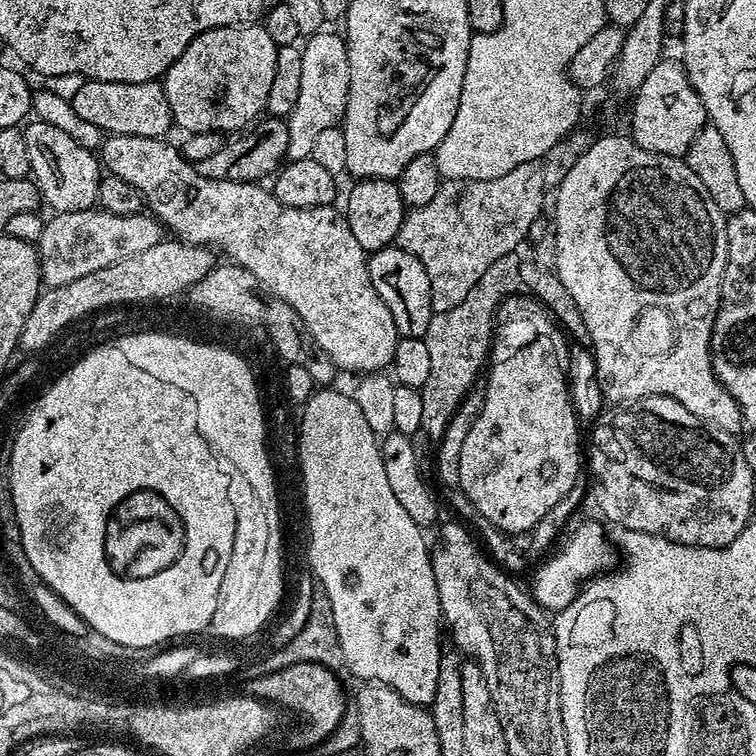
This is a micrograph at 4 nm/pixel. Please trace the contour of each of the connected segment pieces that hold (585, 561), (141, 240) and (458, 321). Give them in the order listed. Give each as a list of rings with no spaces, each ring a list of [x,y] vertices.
[[[599,519],[596,520],[588,520],[585,524],[580,525],[577,523],[567,533],[567,536],[569,535],[568,541],[566,541],[566,536],[563,543],[559,545],[559,548],[561,547],[560,552],[554,553],[555,551],[553,551],[535,569],[535,572],[537,572],[536,577],[532,580],[530,595],[541,608],[547,610],[549,613],[555,614],[561,612],[566,606],[570,606],[570,602],[574,602],[576,595],[578,595],[581,588],[587,585],[589,580],[601,574],[611,573],[617,567],[617,549],[614,547],[610,536],[604,533],[605,525]]]
[[[97,206],[78,210],[77,212],[58,212],[45,223],[42,238],[37,240],[34,247],[40,254],[40,279],[49,288],[66,286],[66,282],[74,282],[85,274],[94,274],[94,270],[102,270],[102,266],[110,266],[122,258],[130,258],[134,254],[142,254],[142,250],[150,250],[162,239],[166,232],[159,220],[143,211],[134,214],[110,214]]]
[[[515,255],[498,258],[498,262],[494,262],[494,266],[490,266],[486,270],[486,274],[482,274],[482,278],[478,278],[478,286],[474,286],[474,290],[470,290],[470,294],[466,294],[466,298],[462,298],[462,302],[458,302],[458,306],[454,306],[454,310],[437,312],[430,318],[426,334],[422,337],[430,353],[430,374],[419,390],[422,394],[422,426],[420,432],[423,435],[428,435],[432,442],[440,441],[450,418],[454,418],[454,410],[458,410],[462,398],[466,398],[466,394],[473,391],[475,384],[472,383],[479,376],[481,379],[482,373],[489,363],[496,311],[500,309],[500,304],[505,298],[517,295],[521,291],[521,261],[516,259]]]

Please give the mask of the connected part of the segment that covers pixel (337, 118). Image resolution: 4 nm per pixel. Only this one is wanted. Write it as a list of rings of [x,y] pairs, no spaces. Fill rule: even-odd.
[[[321,30],[307,37],[302,48],[302,83],[298,86],[298,102],[286,118],[288,125],[288,160],[307,160],[322,130],[337,127],[343,121],[350,94],[350,58],[345,37],[339,31]]]

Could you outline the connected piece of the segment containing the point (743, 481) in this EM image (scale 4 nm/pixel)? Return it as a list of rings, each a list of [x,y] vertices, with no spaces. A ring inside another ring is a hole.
[[[644,396],[641,400],[634,400],[627,406],[616,406],[612,412],[604,412],[596,420],[596,425],[592,428],[592,441],[586,444],[586,464],[592,467],[592,476],[596,479],[596,504],[600,507],[599,515],[603,517],[609,525],[616,524],[617,529],[625,528],[635,532],[645,532],[661,536],[667,540],[673,540],[675,544],[685,544],[686,546],[698,546],[699,548],[725,548],[753,519],[752,516],[752,480],[754,474],[748,466],[746,460],[740,453],[740,444],[733,433],[726,430],[713,428],[711,424],[698,419],[682,402],[674,402],[674,398],[665,396]]]

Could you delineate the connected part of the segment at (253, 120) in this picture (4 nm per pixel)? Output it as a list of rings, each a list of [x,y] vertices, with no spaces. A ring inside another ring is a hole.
[[[260,22],[222,26],[195,36],[162,77],[173,125],[184,134],[236,134],[255,125],[268,106],[277,47]]]

